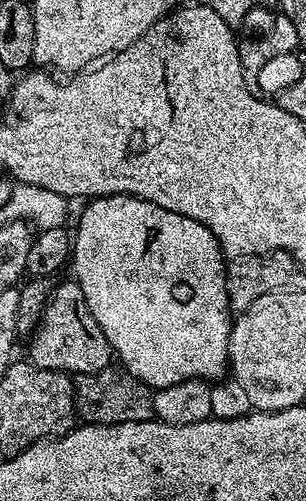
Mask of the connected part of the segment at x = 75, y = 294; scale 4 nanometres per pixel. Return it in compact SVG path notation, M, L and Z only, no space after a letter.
M67 279L63 285L54 285L42 316L33 330L34 342L30 345L29 360L36 367L59 369L67 375L95 373L112 364L112 350L100 323L92 319L84 291L80 291L77 281Z

